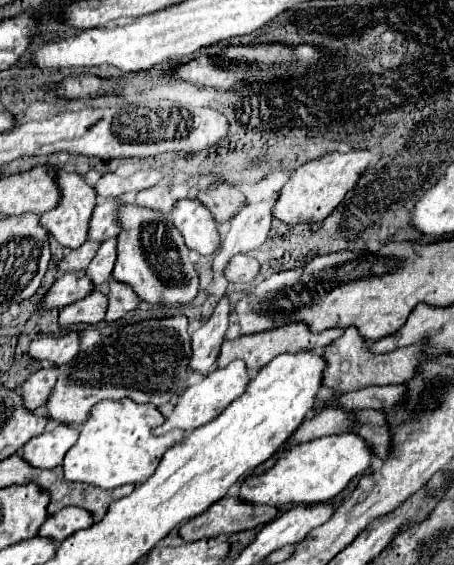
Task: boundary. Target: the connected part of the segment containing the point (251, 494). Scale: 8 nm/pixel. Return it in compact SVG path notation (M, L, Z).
M354 432L322 436L286 450L284 456L274 464L274 468L246 480L240 486L240 498L244 498L250 504L272 504L272 506L326 502L338 496L354 476L364 474L370 468L370 464L372 450L362 436Z

